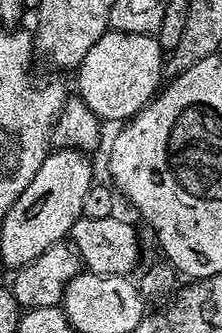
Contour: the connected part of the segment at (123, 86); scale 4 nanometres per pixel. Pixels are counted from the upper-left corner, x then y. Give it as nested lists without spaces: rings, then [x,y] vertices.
[[[108,29],[103,36],[99,36],[99,40],[95,40],[87,56],[83,56],[83,60],[75,67],[76,93],[102,123],[121,124],[134,118],[153,101],[162,85],[161,70],[163,74],[166,66],[163,51],[154,35],[128,34]]]

